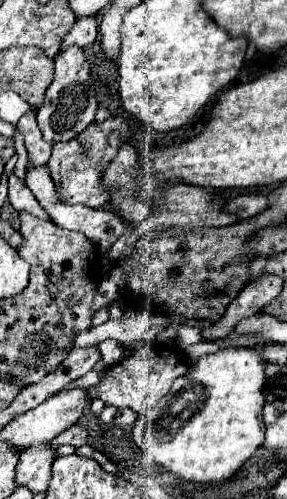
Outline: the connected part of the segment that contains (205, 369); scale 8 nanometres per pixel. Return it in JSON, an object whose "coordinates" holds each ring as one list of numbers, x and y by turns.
{"coordinates":[[222,349,212,355,200,357,196,367,178,377,172,385,172,391,156,403,146,415,136,419,136,435,132,437,142,451,148,453,154,463,162,465,166,471,174,473,180,481,188,483,220,483,230,479,264,443,264,421,262,421,262,405,264,405,264,363,258,351,254,349]]}

